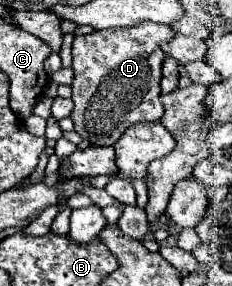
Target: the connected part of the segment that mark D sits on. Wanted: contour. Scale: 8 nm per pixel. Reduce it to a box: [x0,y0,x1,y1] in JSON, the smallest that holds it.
[72,21,172,147]

